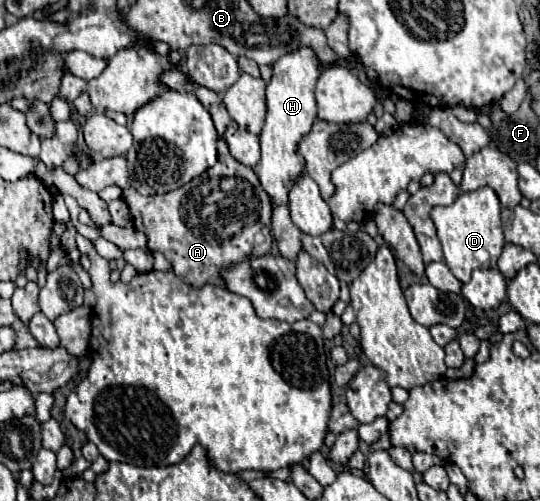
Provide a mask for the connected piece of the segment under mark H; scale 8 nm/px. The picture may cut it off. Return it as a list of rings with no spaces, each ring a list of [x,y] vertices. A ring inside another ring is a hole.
[[[302,47],[290,55],[284,55],[272,65],[274,75],[266,87],[268,113],[260,133],[262,159],[258,161],[254,171],[274,205],[280,203],[286,205],[288,187],[292,187],[292,183],[296,183],[296,179],[304,175],[304,159],[298,155],[298,143],[312,129],[312,123],[316,121],[314,87],[320,77],[318,65],[320,63],[310,47]]]

